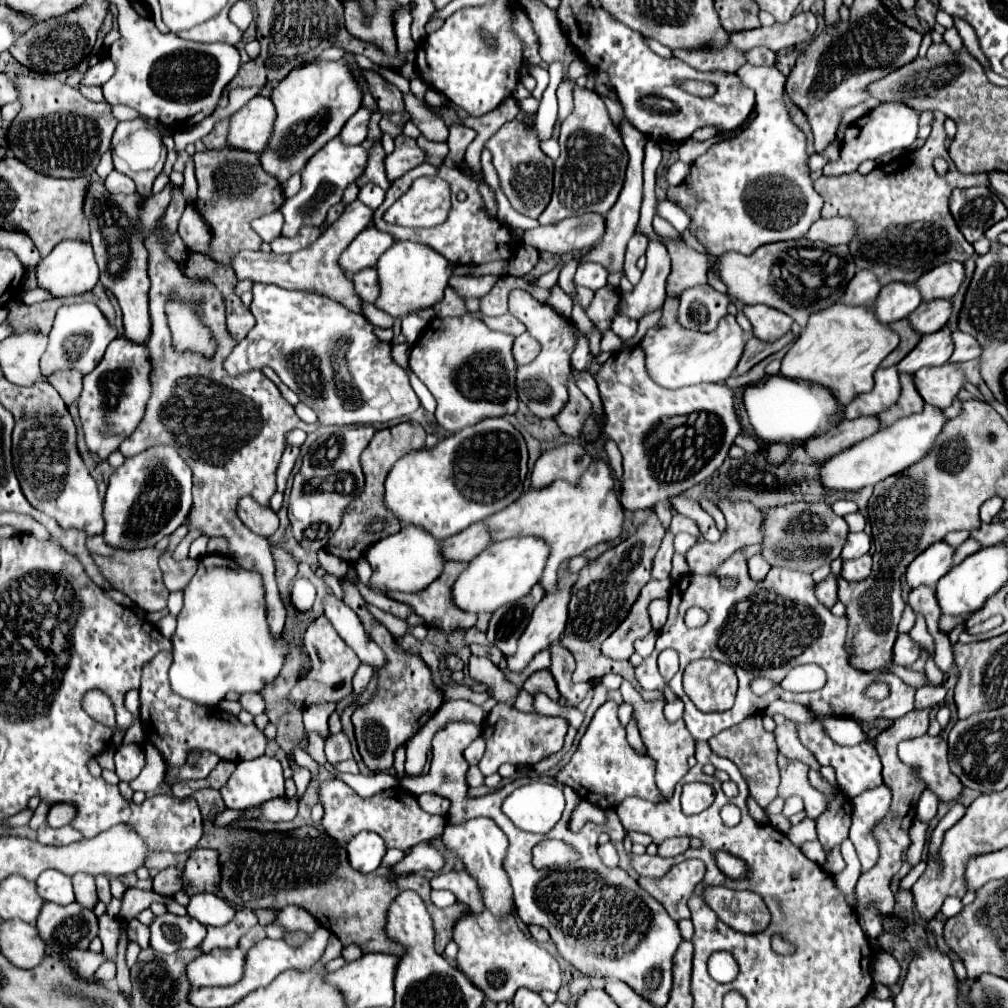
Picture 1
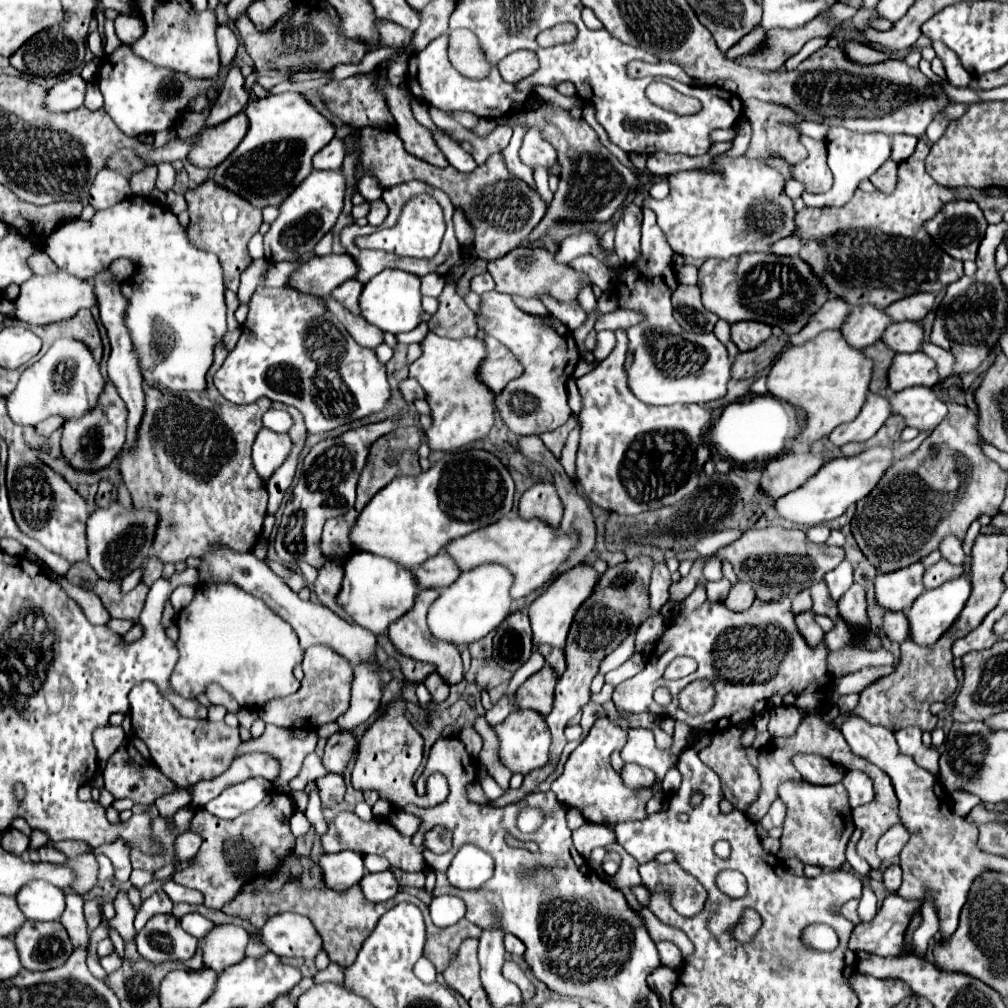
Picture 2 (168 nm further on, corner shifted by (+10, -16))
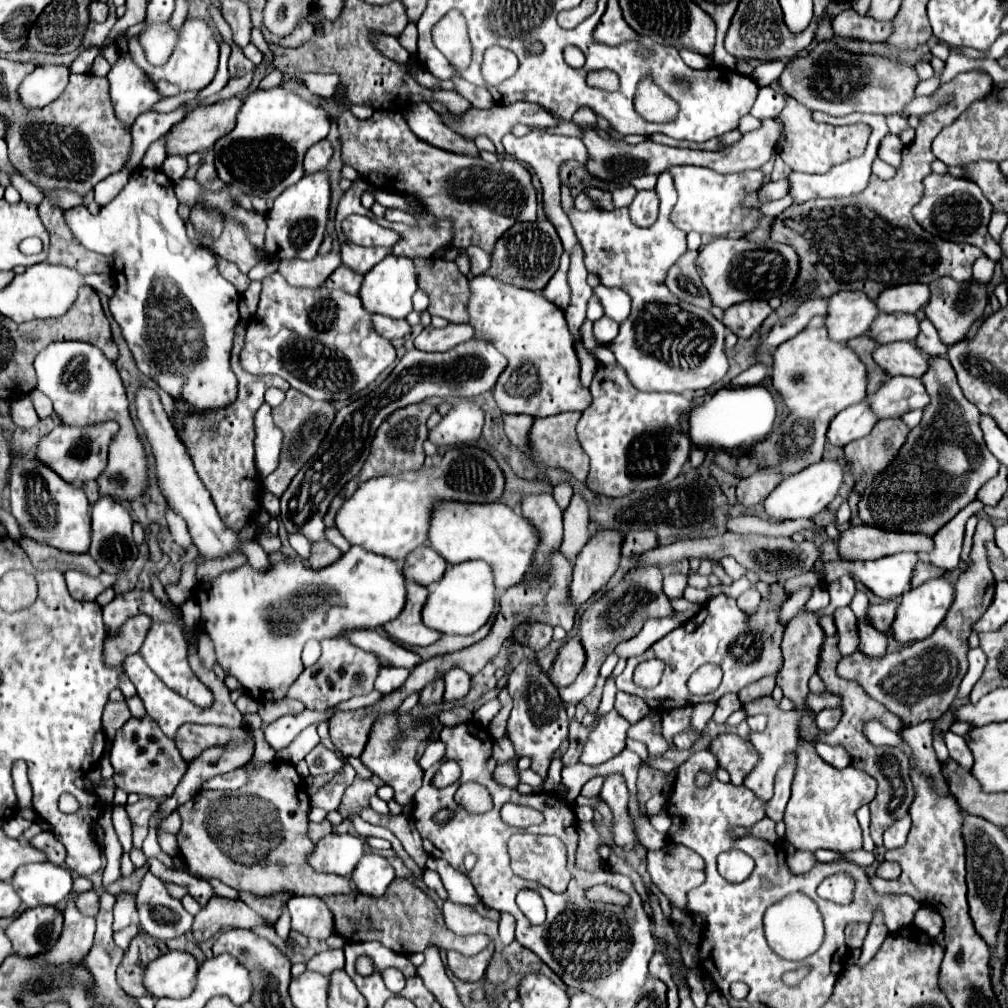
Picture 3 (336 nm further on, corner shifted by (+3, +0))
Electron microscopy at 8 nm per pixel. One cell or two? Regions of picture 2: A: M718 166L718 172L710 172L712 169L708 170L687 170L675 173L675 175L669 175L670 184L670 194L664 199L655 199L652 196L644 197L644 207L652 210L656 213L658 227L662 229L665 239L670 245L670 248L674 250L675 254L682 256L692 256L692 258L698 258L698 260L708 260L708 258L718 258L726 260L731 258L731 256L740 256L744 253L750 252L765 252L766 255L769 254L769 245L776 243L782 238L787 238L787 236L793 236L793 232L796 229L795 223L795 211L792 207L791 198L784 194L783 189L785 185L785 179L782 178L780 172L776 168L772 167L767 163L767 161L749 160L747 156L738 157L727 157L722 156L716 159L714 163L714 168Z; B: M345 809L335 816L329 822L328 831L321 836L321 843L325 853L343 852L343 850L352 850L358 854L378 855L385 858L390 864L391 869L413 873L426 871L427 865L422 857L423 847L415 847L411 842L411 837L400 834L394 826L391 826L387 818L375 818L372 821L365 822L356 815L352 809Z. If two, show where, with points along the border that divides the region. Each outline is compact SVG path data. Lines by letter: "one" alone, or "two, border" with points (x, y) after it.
A: one
B: one

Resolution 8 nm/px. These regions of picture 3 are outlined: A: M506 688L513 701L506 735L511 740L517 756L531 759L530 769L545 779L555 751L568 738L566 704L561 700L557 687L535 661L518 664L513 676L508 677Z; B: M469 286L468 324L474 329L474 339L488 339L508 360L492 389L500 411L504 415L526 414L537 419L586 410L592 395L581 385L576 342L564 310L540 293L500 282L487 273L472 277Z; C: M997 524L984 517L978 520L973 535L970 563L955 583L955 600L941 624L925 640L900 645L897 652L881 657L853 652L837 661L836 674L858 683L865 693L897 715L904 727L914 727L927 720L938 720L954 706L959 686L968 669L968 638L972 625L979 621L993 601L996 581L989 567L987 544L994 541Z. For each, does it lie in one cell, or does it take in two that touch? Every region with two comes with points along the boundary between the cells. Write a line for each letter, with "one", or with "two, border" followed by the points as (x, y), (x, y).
A: one
B: one
C: one

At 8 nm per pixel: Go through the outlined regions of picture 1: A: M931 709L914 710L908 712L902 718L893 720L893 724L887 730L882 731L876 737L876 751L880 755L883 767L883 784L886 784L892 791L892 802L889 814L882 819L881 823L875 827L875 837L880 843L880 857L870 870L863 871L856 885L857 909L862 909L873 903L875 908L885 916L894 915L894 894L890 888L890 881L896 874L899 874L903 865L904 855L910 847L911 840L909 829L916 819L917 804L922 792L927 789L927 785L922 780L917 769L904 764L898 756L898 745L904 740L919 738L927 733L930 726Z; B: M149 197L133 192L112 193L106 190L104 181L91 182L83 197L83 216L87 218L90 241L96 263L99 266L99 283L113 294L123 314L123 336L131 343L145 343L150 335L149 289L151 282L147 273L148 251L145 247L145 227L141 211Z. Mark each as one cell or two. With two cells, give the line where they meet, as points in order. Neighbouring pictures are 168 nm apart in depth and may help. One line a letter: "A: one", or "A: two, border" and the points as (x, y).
A: one
B: one

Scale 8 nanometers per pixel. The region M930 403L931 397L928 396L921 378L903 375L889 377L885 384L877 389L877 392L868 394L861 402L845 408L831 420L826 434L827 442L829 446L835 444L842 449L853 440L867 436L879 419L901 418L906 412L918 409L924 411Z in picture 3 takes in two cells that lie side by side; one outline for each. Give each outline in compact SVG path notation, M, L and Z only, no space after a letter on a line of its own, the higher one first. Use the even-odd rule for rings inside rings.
M892 376L877 392L866 397L879 419L901 418L906 412L927 408L931 403L921 378Z
M864 397L861 402L845 408L831 420L826 434L827 442L829 446L835 444L842 449L853 440L867 436L877 421L879 418Z

